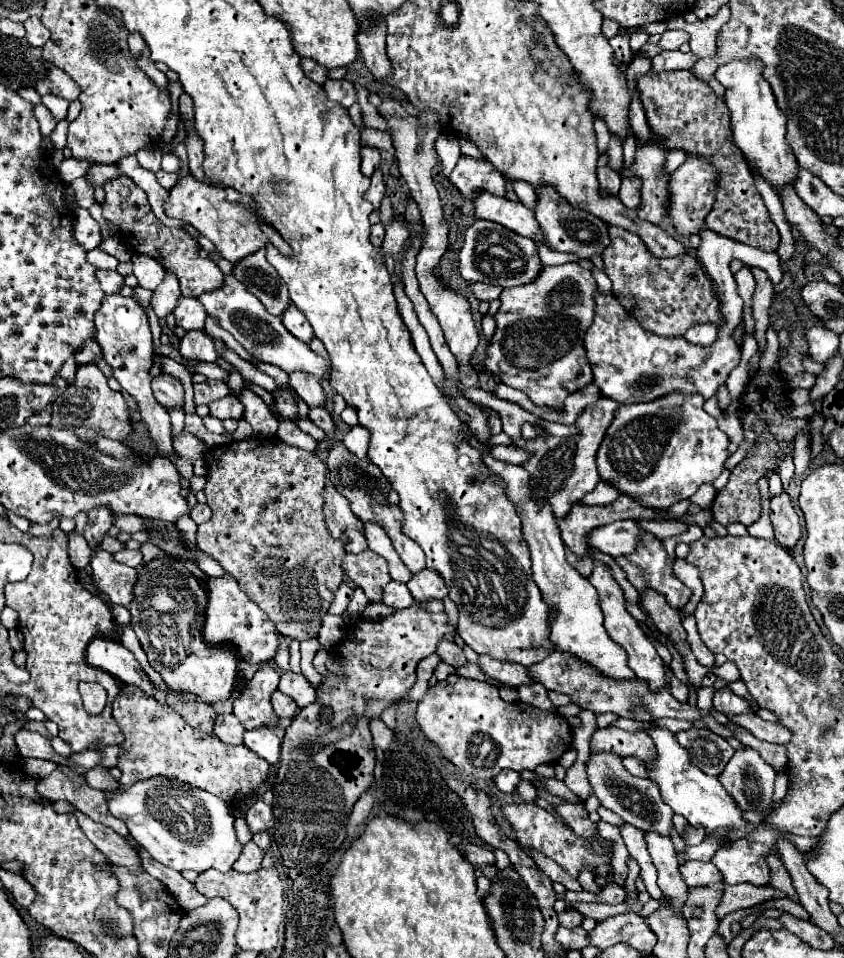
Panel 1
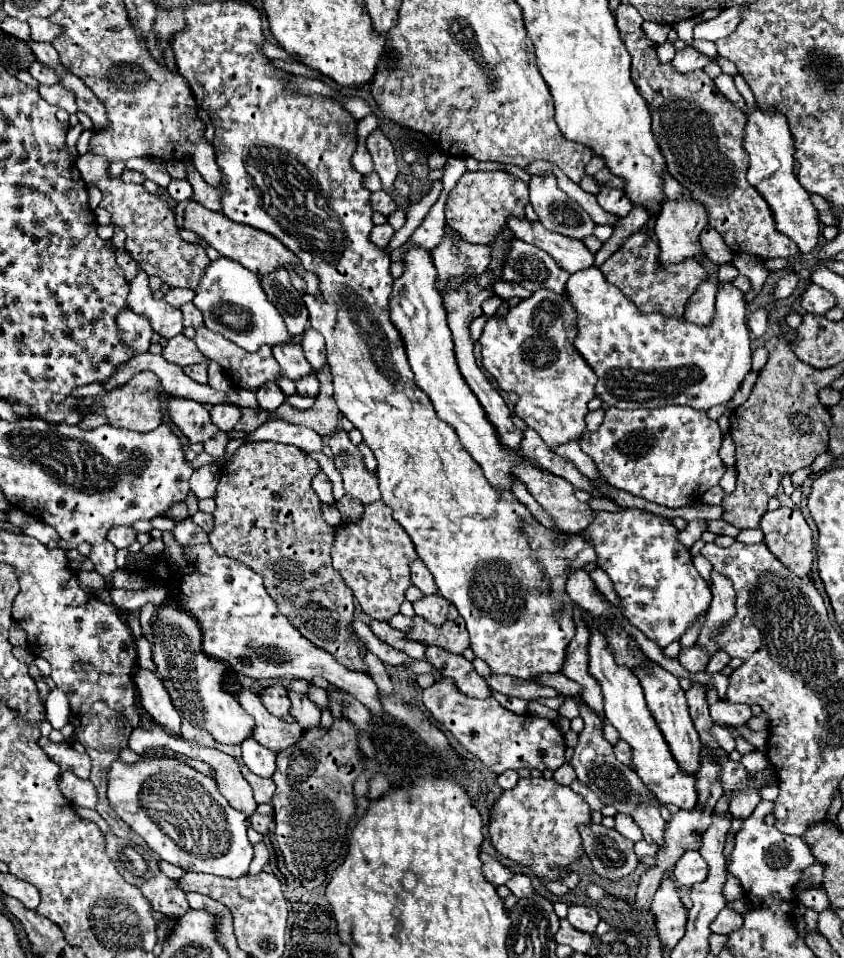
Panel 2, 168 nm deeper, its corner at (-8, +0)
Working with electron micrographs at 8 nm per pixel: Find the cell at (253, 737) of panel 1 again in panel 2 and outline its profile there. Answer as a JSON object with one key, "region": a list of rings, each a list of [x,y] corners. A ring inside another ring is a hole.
{"region":[[[252,737],[242,743],[242,759],[246,767],[258,777],[272,777],[276,771],[276,753],[258,745]]]}

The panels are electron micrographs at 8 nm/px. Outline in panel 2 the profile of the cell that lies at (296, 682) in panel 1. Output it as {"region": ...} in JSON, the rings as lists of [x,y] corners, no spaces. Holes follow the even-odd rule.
{"region":[[[290,691],[290,701],[292,701],[290,715],[302,729],[312,729],[320,725],[320,709],[308,697]]]}

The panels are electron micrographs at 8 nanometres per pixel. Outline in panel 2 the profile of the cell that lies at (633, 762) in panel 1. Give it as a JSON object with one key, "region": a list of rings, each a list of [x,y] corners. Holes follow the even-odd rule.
{"region":[[[622,739],[614,745],[614,755],[616,755],[616,759],[622,761],[624,765],[630,765],[630,761],[632,761],[632,749],[630,749],[628,743],[624,743]]]}

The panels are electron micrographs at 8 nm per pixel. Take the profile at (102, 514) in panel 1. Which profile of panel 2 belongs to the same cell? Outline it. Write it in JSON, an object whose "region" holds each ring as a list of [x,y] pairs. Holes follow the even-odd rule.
{"region":[[[104,541],[92,547],[90,561],[94,563],[94,571],[102,575],[106,583],[112,583],[112,573],[118,569],[114,555],[116,555],[116,547],[110,541]]]}

